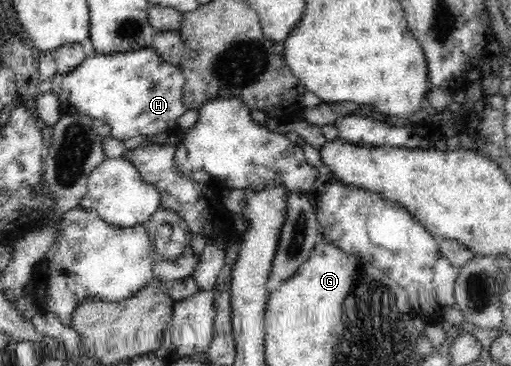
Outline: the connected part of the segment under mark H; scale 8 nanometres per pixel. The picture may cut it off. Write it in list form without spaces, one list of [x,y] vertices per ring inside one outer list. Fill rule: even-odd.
[[[151,46],[140,50],[101,53],[90,51],[68,74],[56,73],[48,86],[58,96],[63,115],[103,119],[119,141],[178,131],[177,120],[186,112],[183,86],[186,77],[179,65],[165,61]]]

